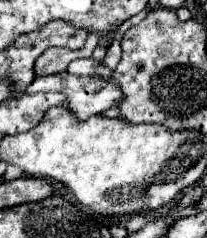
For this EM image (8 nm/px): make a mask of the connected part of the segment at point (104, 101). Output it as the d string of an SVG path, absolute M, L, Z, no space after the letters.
M58 72L52 76L38 76L28 88L28 94L58 90L66 94L66 108L72 110L80 120L102 114L108 108L120 104L122 90L104 78L94 76L72 76L68 72Z

